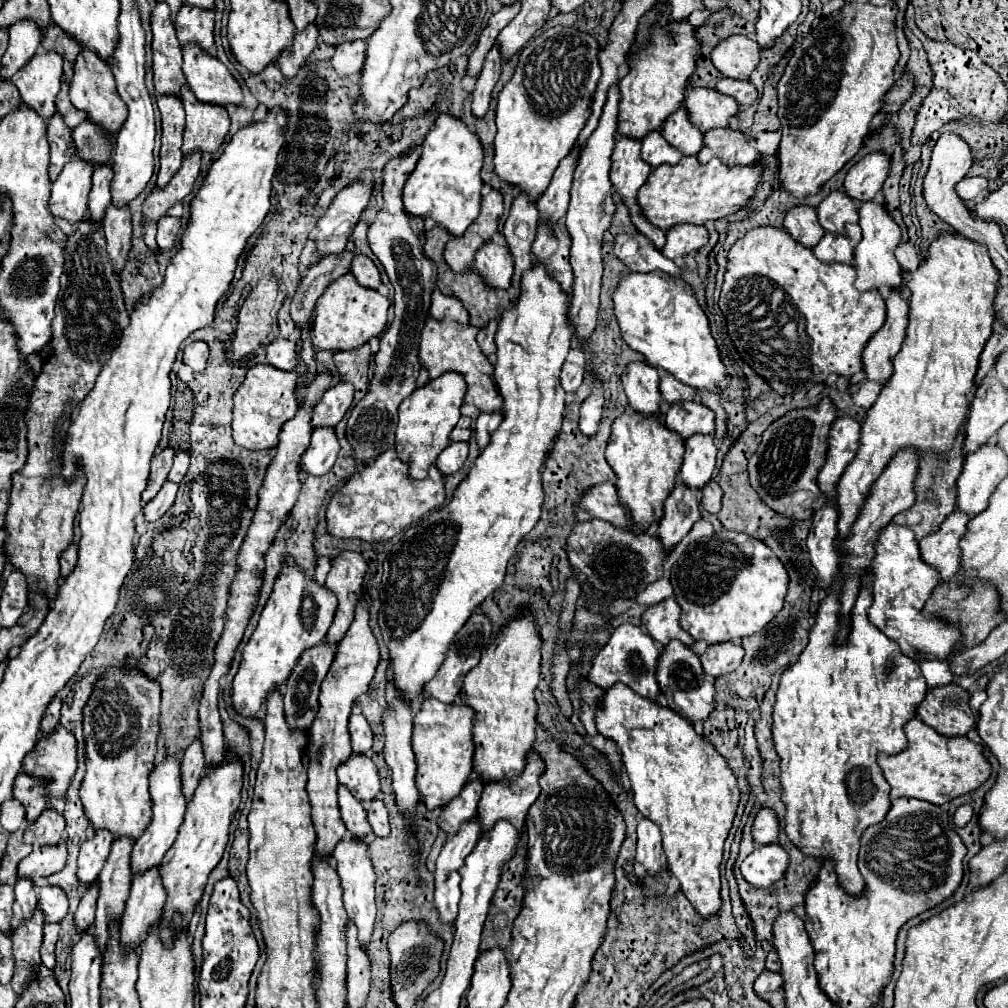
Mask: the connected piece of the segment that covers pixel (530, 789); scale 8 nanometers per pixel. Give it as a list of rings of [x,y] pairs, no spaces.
[[[529,752],[525,756],[525,770],[521,772],[521,776],[513,778],[513,780],[495,780],[489,782],[483,790],[483,796],[479,800],[479,822],[483,824],[483,832],[491,830],[491,826],[501,820],[507,818],[513,824],[517,824],[519,828],[525,826],[525,816],[529,806],[533,804],[533,800],[537,800],[537,796],[541,794],[541,786],[539,786],[539,776],[541,772],[545,772],[545,762],[537,752]]]

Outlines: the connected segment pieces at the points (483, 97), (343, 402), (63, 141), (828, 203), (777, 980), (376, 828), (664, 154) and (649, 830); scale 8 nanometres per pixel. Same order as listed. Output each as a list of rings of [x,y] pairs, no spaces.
[[[491,48],[489,54],[485,56],[485,62],[483,62],[483,70],[477,78],[477,84],[475,84],[475,90],[473,90],[473,104],[471,104],[471,110],[475,114],[475,118],[483,118],[489,110],[489,100],[491,100],[491,92],[499,80],[499,74],[501,74],[501,56],[499,56],[499,48]]]
[[[339,382],[329,388],[323,398],[315,404],[311,426],[313,428],[335,428],[345,412],[353,404],[353,386],[347,382]]]
[[[55,114],[49,120],[47,126],[47,138],[49,138],[49,180],[55,182],[55,178],[59,176],[59,172],[63,170],[63,166],[75,156],[75,148],[71,142],[71,128],[67,128],[67,124],[63,122],[61,114]]]
[[[835,190],[817,206],[817,218],[825,232],[845,234],[845,224],[859,222],[857,204],[841,190]]]
[[[763,970],[763,972],[757,976],[757,980],[755,980],[755,984],[753,984],[753,990],[755,990],[755,994],[761,996],[761,994],[765,994],[765,992],[775,992],[775,990],[779,990],[781,984],[783,984],[781,974]]]
[[[377,798],[377,800],[373,800],[373,802],[369,804],[367,820],[369,820],[369,824],[371,824],[371,828],[373,828],[373,834],[375,834],[375,836],[381,836],[381,838],[389,836],[387,808],[385,808],[385,804],[383,804],[379,798]]]
[[[651,132],[651,136],[645,136],[641,140],[643,148],[641,148],[641,156],[643,160],[651,166],[651,168],[657,168],[661,164],[669,164],[669,166],[675,166],[679,160],[681,160],[681,154],[679,150],[675,152],[675,148],[671,148],[671,144],[667,144],[667,140],[663,140],[661,132]]]
[[[641,818],[637,824],[637,854],[635,860],[645,868],[649,876],[661,874],[661,832],[659,826],[647,818]]]

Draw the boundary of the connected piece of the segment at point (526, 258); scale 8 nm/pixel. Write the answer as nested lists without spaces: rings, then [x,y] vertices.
[[[519,194],[513,200],[511,212],[503,226],[503,234],[507,238],[507,248],[515,262],[515,274],[511,280],[511,286],[515,288],[515,292],[519,292],[521,274],[533,266],[531,244],[533,244],[535,232],[537,232],[537,216],[539,216],[539,212],[537,212],[535,204],[529,200],[529,196]]]

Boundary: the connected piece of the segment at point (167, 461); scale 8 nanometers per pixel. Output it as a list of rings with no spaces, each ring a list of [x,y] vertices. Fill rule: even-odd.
[[[165,448],[165,450],[157,450],[153,460],[151,460],[151,468],[149,468],[149,480],[147,480],[147,488],[141,494],[141,500],[147,504],[149,500],[155,498],[155,494],[161,490],[163,482],[167,480],[169,468],[173,464],[173,448]]]

